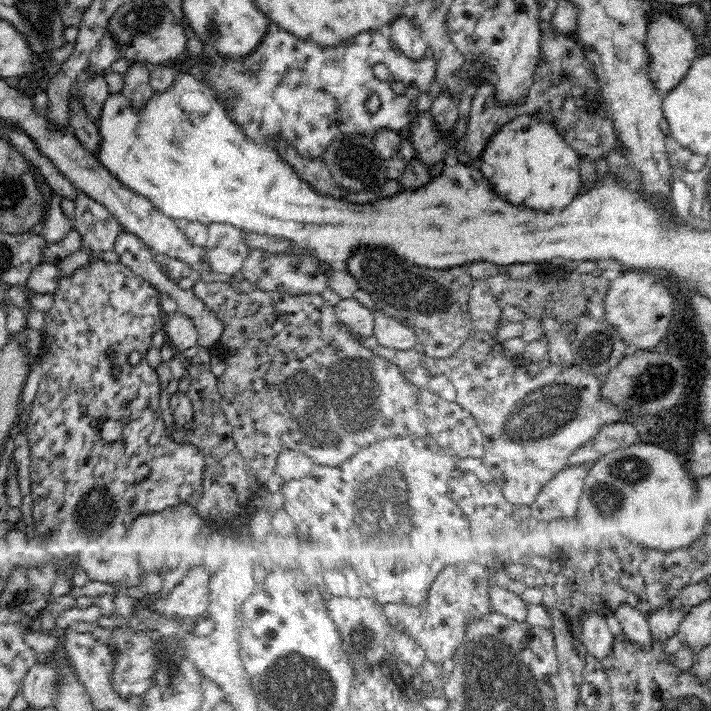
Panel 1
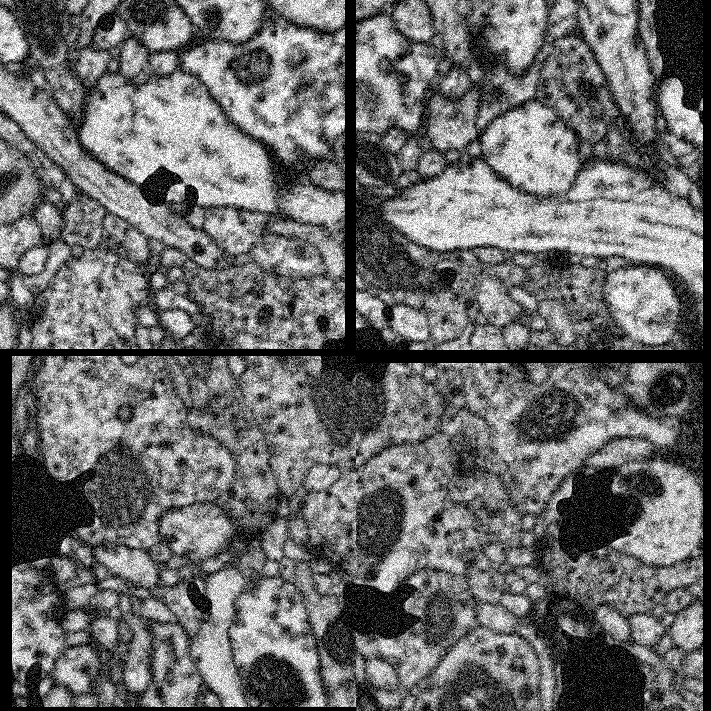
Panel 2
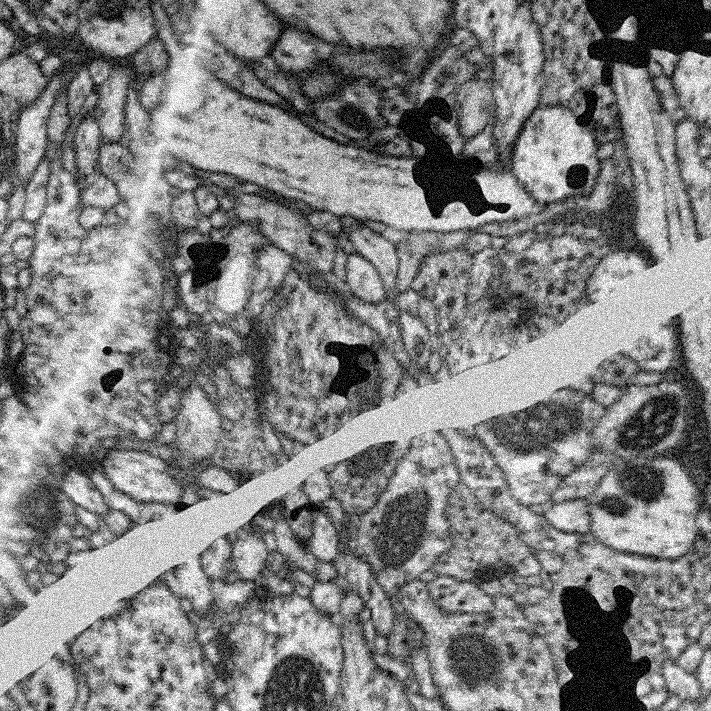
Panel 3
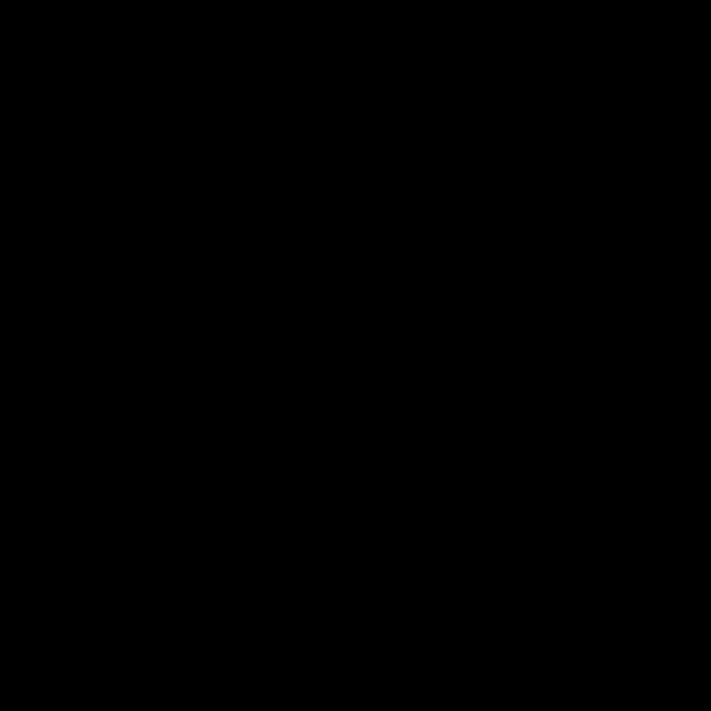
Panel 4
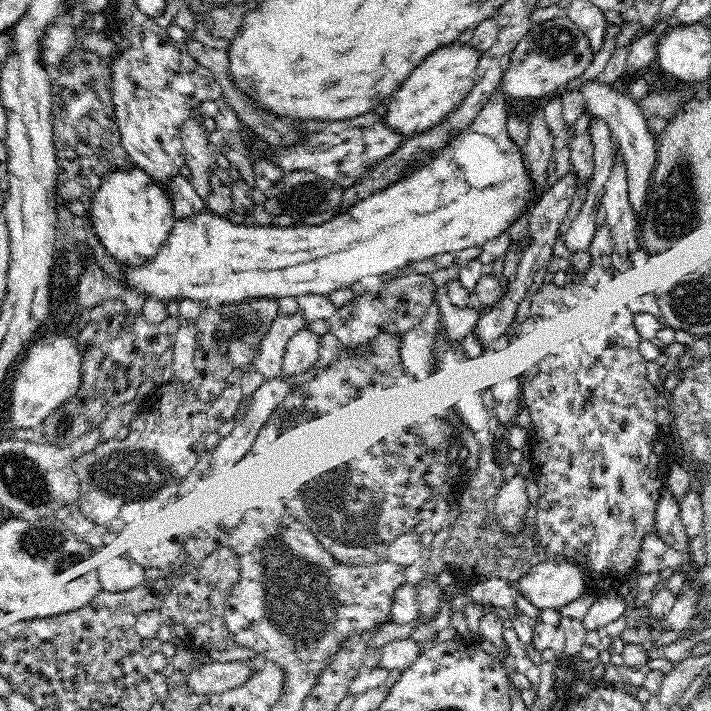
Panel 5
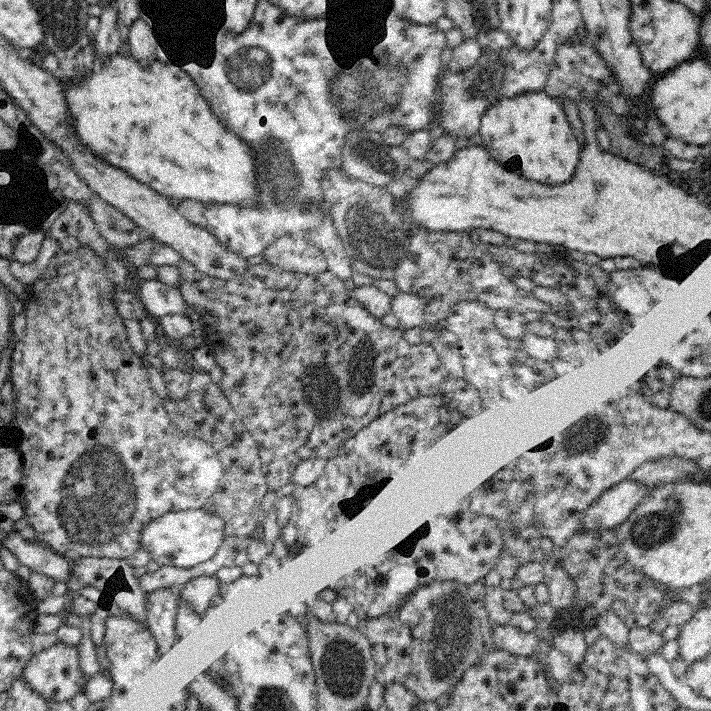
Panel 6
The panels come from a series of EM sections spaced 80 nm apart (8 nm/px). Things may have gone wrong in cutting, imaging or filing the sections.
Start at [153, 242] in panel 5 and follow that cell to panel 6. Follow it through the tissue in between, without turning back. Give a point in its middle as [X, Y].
[532, 135]

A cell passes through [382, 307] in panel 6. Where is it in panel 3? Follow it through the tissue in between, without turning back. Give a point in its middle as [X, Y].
[362, 276]

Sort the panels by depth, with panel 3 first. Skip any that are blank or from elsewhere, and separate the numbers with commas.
3, 5, 1, 2, 6

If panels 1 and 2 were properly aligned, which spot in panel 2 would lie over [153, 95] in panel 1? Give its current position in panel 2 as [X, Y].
[151, 84]

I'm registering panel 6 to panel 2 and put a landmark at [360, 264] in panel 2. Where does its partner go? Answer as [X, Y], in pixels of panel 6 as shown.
[358, 256]

